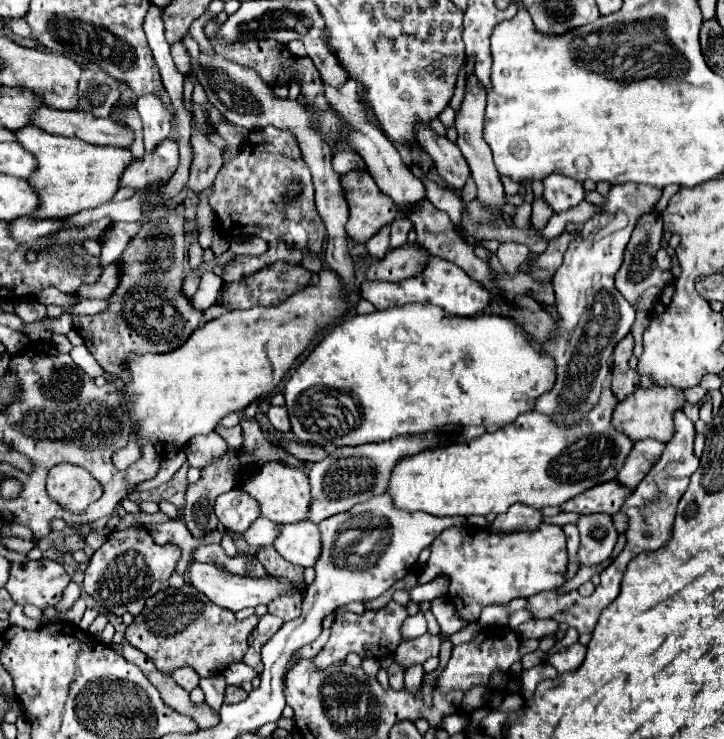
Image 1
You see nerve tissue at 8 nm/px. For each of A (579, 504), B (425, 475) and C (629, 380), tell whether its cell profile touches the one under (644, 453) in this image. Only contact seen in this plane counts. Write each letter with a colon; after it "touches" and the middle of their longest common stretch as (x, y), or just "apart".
A: touches (621, 484)
B: touches (622, 461)
C: apart

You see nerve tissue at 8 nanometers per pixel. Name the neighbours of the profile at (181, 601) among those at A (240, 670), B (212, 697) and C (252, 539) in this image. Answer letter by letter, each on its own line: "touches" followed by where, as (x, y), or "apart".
A: touches (231, 663)
B: touches (211, 676)
C: apart

